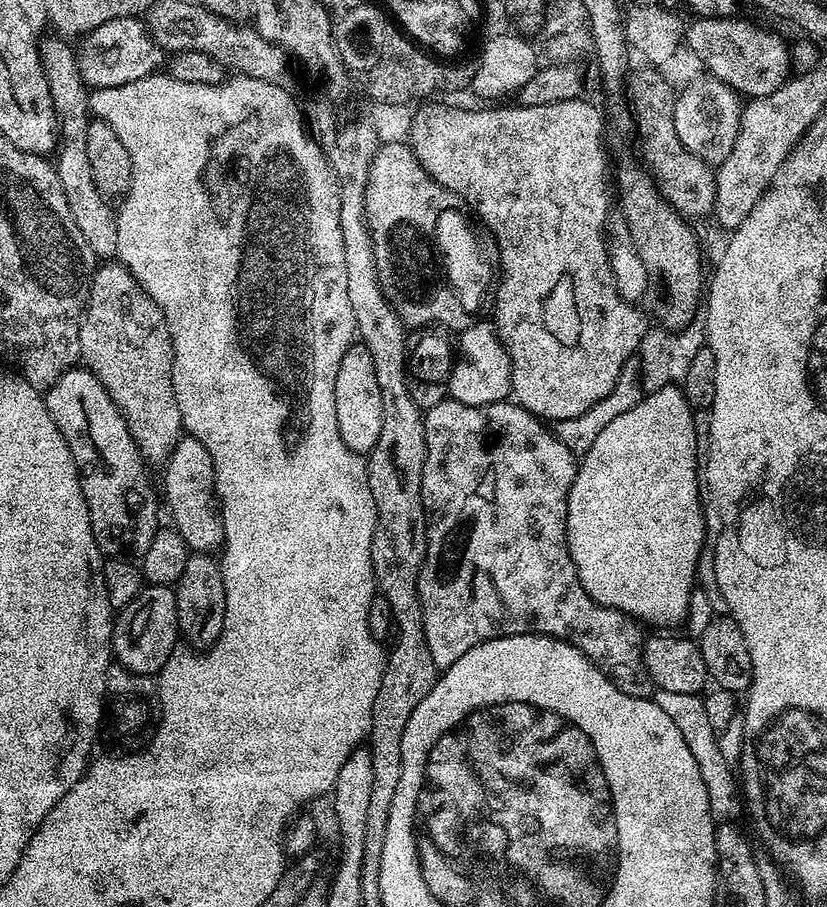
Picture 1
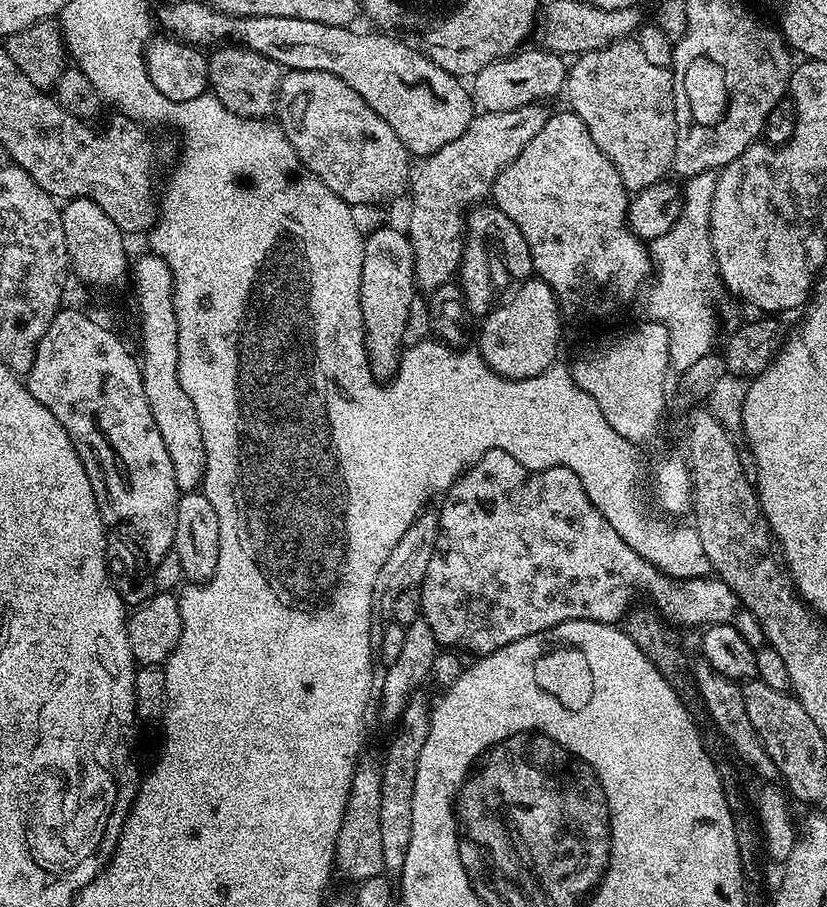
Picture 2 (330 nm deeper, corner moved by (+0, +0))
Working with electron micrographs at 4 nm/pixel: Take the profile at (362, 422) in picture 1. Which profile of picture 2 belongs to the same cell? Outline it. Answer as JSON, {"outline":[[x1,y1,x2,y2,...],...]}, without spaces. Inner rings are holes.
{"outline":[[376,228,367,233,362,258,360,305,364,323,364,345,368,351,368,365,372,375,387,382,396,375,405,347,404,331,412,316,412,299,418,295,414,278,414,254,407,235,396,228]]}

